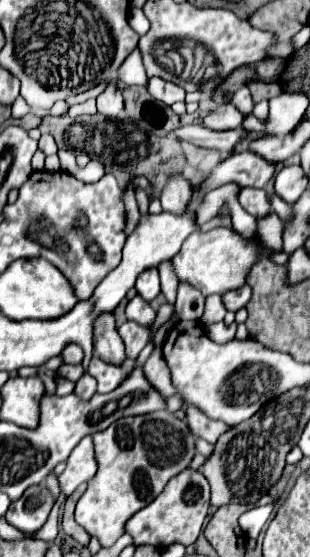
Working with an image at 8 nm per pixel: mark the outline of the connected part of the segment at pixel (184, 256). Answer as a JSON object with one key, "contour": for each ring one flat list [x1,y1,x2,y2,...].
{"contour":[[214,228,210,232,198,232,190,234,188,240,184,240,180,252,172,258,178,278,184,278,186,282,192,282,192,286,200,288,204,296,208,294,226,294,228,290,240,288,246,282,246,276,250,268,260,260,262,256,270,256,274,250,262,246,258,238,244,238,232,228]]}

